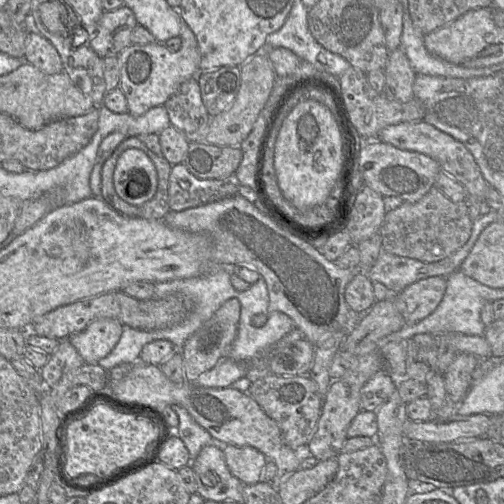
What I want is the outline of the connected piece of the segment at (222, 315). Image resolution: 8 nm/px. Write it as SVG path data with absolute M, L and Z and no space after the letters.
M235 299L227 300L196 332L178 349L183 356L185 378L194 382L204 372L212 369L217 362L229 355L229 349L237 335L240 318L240 302Z

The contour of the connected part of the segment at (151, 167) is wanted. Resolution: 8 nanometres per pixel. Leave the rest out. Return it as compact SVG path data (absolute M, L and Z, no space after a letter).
M131 148L118 158L113 184L117 195L125 202L141 206L153 198L158 175L153 161L140 149Z

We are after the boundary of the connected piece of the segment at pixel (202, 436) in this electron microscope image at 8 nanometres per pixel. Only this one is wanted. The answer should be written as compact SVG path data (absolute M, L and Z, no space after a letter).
M173 405L172 407L179 418L179 426L174 434L185 444L191 463L196 459L203 447L216 443L215 439L195 421L185 408L179 405Z

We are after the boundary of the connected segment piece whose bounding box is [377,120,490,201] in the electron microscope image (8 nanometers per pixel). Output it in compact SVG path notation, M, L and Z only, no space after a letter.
M421 120L389 125L379 132L377 139L401 150L419 152L431 157L438 163L440 171L464 186L468 196L475 196L483 201L485 200L490 186L484 179L471 152L463 143L452 136Z

